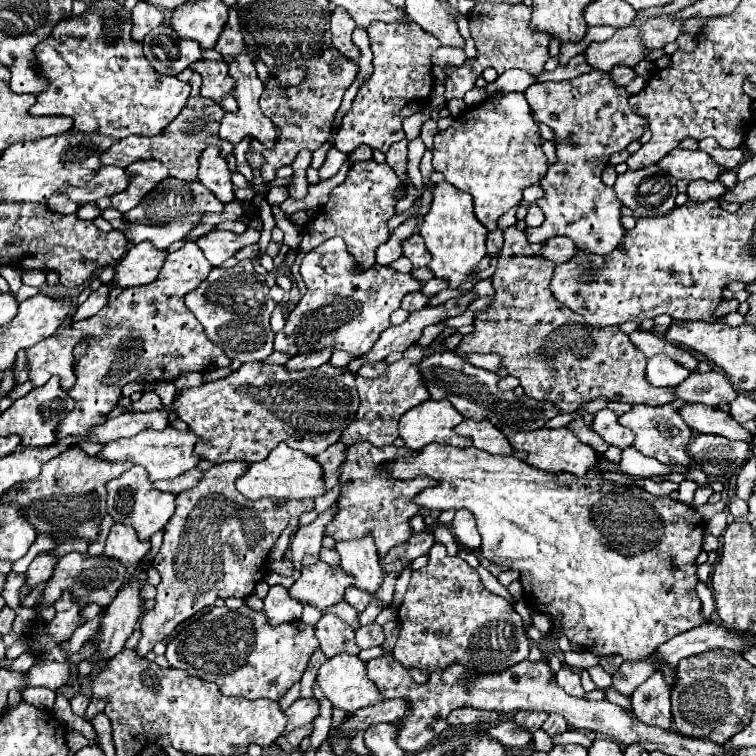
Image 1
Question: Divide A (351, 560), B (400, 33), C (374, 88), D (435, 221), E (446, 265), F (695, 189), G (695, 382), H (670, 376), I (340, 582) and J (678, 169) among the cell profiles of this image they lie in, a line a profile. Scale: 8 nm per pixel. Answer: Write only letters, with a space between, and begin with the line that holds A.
A
B C
D E
F
G
H
I
J

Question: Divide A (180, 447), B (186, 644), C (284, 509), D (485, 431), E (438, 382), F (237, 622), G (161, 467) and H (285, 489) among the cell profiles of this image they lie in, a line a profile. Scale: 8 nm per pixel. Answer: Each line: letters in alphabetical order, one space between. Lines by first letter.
A G
B F
C
D
E
H

